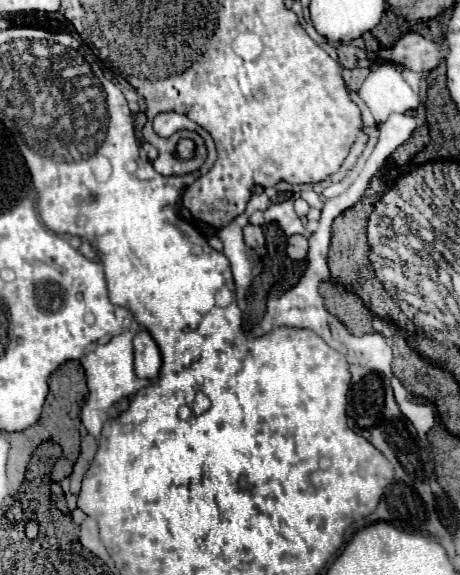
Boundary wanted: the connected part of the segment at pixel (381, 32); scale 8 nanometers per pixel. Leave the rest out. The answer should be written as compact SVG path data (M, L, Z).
M386 10L384 12L384 16L382 16L382 20L380 20L380 24L372 30L372 36L384 46L384 48L388 48L388 46L392 46L396 40L394 40L394 34L398 34L400 36L400 32L404 34L406 30L410 30L410 26L406 24L406 22L400 22L398 24L398 20L402 20L402 18L396 18L396 16L392 16L392 12L390 10Z

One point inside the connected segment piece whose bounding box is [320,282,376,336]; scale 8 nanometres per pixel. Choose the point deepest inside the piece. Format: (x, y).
(347, 307)

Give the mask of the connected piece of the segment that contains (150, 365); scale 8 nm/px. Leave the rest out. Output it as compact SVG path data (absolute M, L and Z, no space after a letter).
M142 330L140 336L134 336L134 372L138 376L142 374L142 378L154 380L160 374L160 366L162 356L156 342L146 330Z

